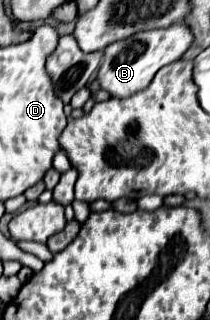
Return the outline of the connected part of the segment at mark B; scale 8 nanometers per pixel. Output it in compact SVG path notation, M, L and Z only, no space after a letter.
M184 24L146 30L134 34L132 38L126 38L124 42L114 42L102 54L102 62L96 70L96 82L100 84L100 90L110 92L112 98L128 98L146 88L152 82L154 74L162 66L178 60L188 50L190 44L192 44L192 32Z

